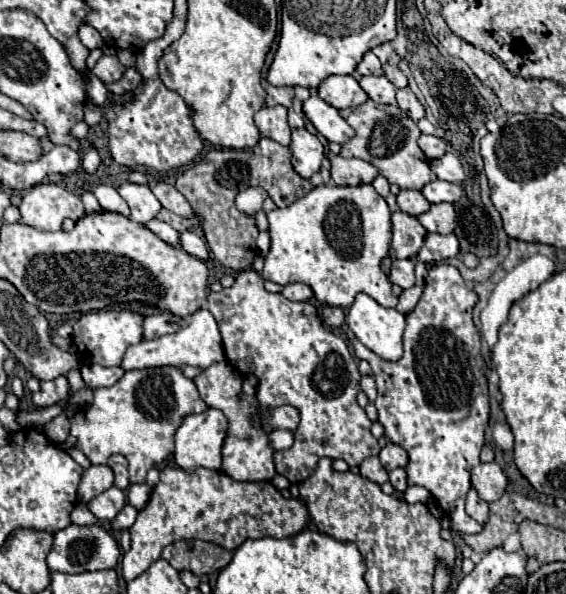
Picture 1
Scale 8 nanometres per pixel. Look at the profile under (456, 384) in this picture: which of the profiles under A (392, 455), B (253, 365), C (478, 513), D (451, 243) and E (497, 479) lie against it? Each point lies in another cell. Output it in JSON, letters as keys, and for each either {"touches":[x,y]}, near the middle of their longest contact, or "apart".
{"A":{"touches":[404,449]},"B":{"touches":[352,352]},"C":{"touches":[465,509]},"D":{"touches":[437,263]},"E":{"touches":[470,474]}}

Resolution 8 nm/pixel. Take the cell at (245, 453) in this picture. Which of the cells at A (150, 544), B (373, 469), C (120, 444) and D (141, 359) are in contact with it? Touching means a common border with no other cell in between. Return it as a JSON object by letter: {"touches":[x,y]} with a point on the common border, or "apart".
{"A":{"touches":[242,480]},"B":"apart","C":{"touches":[199,393]},"D":{"touches":[214,362]}}

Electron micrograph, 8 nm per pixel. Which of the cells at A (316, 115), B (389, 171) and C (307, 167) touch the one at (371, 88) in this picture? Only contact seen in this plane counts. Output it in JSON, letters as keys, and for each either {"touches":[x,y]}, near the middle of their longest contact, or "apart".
{"A":"apart","B":{"touches":[381,103]},"C":"apart"}

